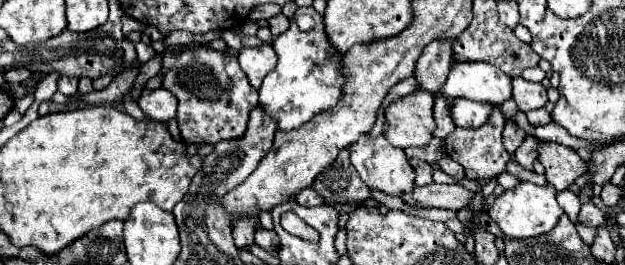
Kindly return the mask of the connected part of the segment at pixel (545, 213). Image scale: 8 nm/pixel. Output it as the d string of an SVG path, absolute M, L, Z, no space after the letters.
M521 182L519 186L505 190L501 196L497 196L497 200L487 210L487 214L503 230L503 234L507 238L515 238L515 240L535 238L535 236L551 232L553 226L557 224L559 216L563 214L563 208L557 204L555 194L557 194L557 190L549 184L547 186L535 186L531 182Z

